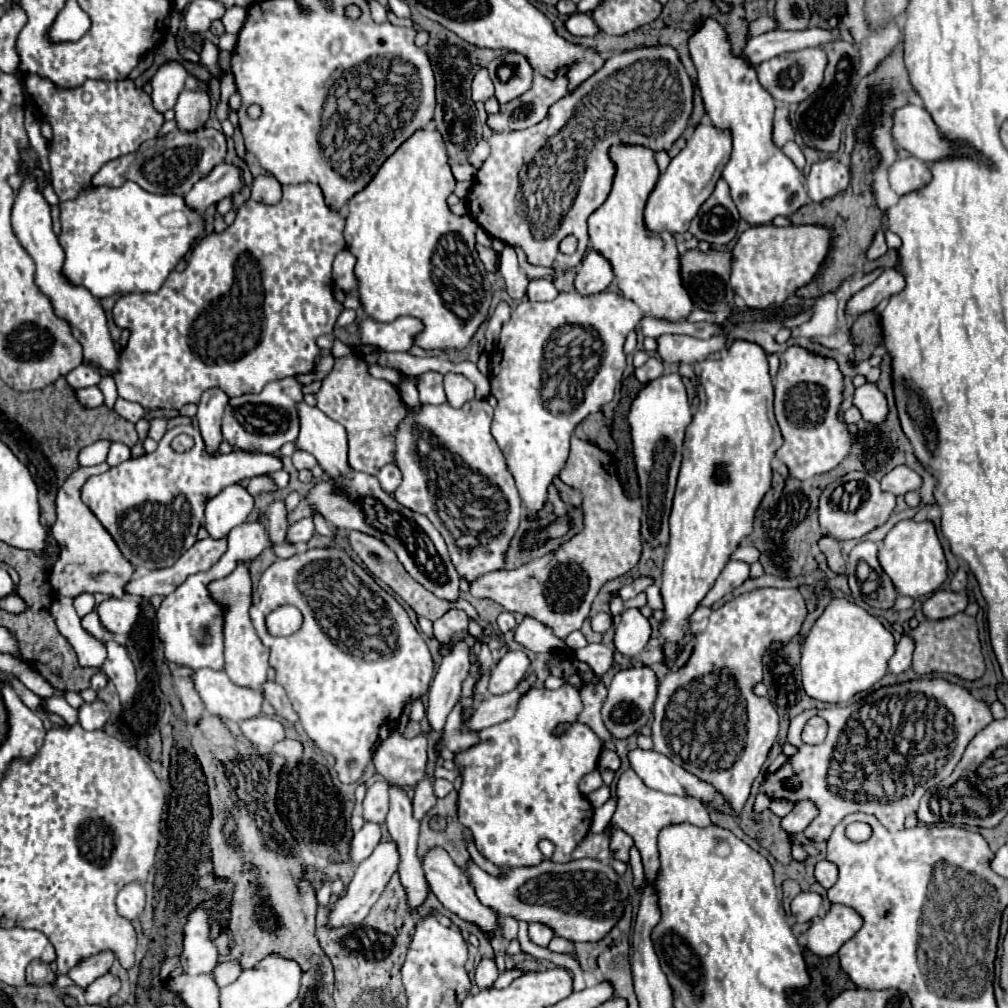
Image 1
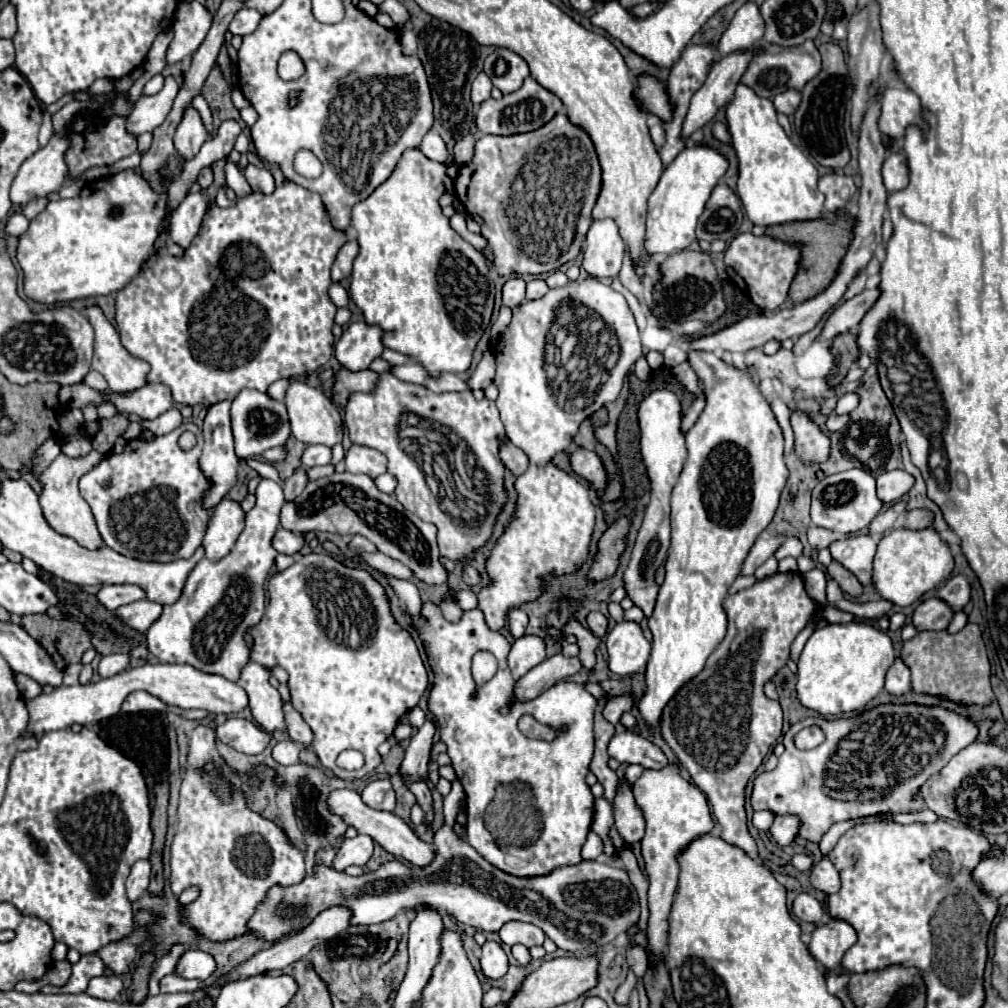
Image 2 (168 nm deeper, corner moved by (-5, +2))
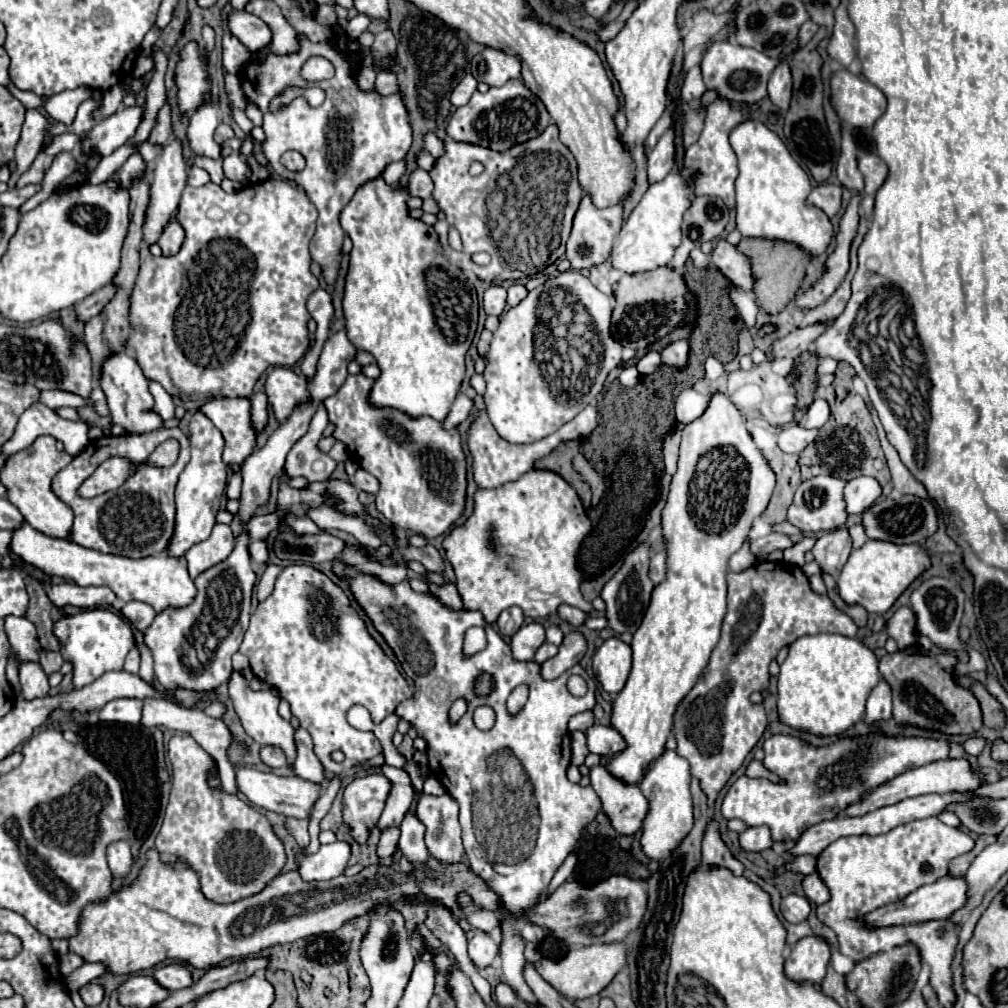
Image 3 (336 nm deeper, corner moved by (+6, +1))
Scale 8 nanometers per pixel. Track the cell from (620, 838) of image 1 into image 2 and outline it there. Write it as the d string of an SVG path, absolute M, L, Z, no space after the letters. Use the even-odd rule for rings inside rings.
M619 781L619 791L613 801L613 811L615 811L615 827L619 835L625 839L625 843L637 843L641 841L645 833L645 821L643 813L635 805L635 799L631 795L631 789Z

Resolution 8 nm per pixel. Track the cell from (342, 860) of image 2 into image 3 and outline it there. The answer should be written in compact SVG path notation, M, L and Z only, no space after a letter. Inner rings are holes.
M334 842L328 846L320 846L318 852L314 854L298 850L294 862L298 874L304 880L330 880L344 872L348 858L350 858L350 846L346 842Z

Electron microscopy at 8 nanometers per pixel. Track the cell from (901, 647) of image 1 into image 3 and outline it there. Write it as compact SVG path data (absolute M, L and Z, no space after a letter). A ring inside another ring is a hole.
M880 680L866 702L864 720L868 724L876 724L880 720L888 720L890 716L892 716L892 692L890 692L890 686L884 680Z

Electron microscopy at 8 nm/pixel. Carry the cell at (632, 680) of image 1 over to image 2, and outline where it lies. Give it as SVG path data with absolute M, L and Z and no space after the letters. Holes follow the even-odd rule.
M625 693L625 697L613 697L613 699L605 705L605 709L603 709L603 717L605 717L609 723L617 725L617 723L621 721L621 715L631 711L633 703L635 703L633 693Z

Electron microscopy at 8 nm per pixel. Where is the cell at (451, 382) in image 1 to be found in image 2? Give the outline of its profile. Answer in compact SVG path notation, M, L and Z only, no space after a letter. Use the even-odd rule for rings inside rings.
M486 351L475 369L475 373L467 379L467 385L475 390L484 390L493 383L496 372L496 359L491 351Z

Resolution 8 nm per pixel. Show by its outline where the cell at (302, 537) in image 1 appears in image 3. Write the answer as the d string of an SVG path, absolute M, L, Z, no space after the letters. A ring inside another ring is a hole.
M252 540L252 542L248 544L248 552L250 552L252 562L264 564L264 562L268 560L268 550L266 550L266 542L264 542L264 540Z

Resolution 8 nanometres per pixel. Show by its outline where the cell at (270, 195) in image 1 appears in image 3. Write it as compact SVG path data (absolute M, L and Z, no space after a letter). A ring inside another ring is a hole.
M232 152L224 158L224 174L230 180L242 180L244 176L248 176L248 166L236 152Z

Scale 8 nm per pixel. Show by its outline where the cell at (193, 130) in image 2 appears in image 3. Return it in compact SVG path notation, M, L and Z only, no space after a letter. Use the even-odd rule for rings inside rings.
M172 140L164 146L162 154L158 156L158 162L154 164L152 182L150 182L150 202L148 202L148 210L146 210L146 222L142 226L142 232L144 232L142 242L144 244L152 246L158 242L162 230L172 220L172 214L178 208L180 194L182 194L184 186L186 186L186 166L184 166L184 156L182 156L182 142Z

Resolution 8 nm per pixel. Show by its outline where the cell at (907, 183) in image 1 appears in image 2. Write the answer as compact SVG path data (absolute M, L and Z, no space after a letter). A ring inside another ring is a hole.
M893 153L885 159L883 181L889 193L907 187L907 157L903 157L903 153Z

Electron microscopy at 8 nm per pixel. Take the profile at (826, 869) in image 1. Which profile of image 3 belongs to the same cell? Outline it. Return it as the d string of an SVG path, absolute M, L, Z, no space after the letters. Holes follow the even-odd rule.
M816 872L804 878L804 892L806 892L806 898L814 904L824 904L830 898L826 884L820 880L820 876Z

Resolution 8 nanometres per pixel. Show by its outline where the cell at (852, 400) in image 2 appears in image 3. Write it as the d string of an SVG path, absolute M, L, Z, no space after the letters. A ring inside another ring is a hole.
M814 400L804 416L804 420L800 422L800 426L804 428L822 428L826 424L830 416L830 408L828 408L828 402L826 400Z

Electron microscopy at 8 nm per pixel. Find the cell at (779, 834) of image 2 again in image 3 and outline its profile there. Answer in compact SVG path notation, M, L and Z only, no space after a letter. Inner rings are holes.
M756 826L756 828L746 828L740 838L738 838L742 850L746 852L762 852L772 846L770 830L766 826Z

